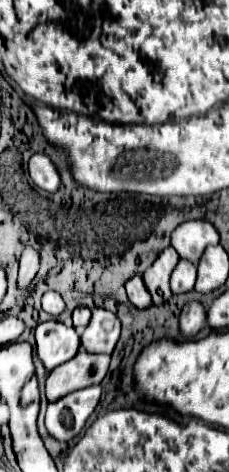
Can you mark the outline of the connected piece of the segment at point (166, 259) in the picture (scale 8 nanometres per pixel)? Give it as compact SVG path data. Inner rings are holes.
M167 246L157 256L157 260L145 270L143 280L145 280L145 286L151 294L151 298L153 298L153 304L163 304L171 296L169 276L173 272L173 268L177 266L177 262L179 262L179 254L171 246Z

